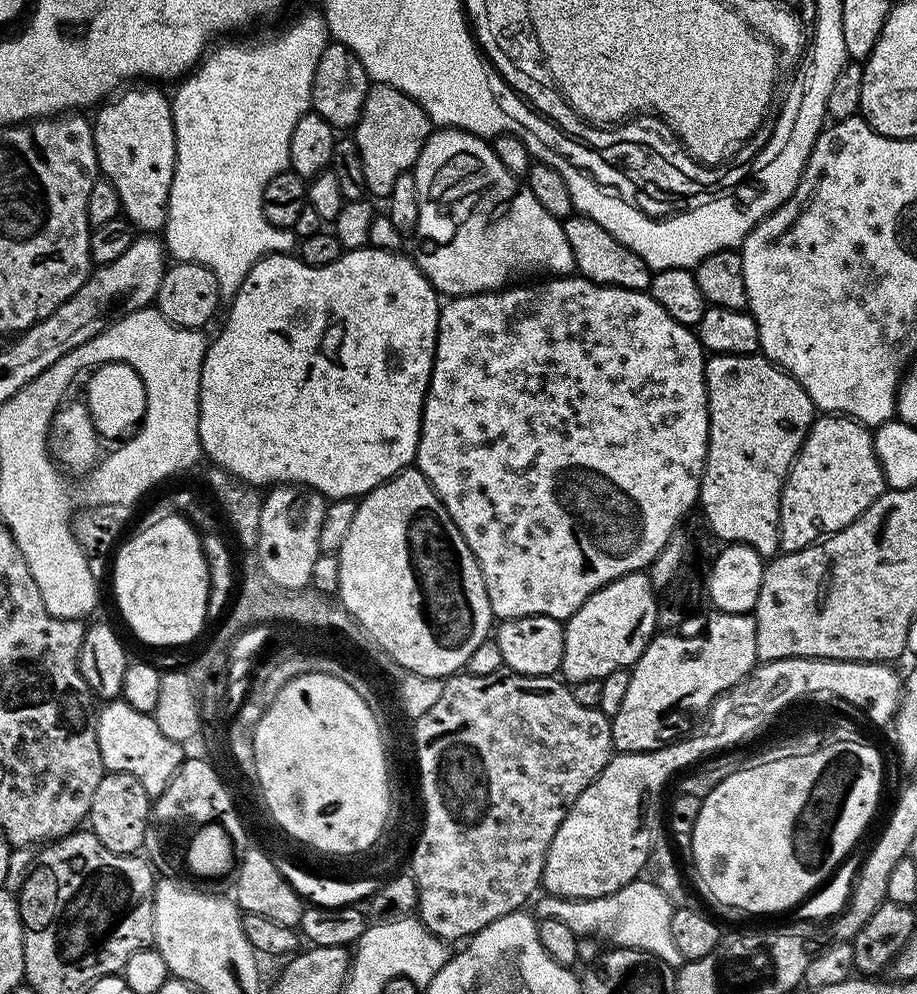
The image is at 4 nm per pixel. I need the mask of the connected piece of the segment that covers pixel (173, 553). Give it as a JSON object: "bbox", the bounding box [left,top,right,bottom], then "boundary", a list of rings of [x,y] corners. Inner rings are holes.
{"bbox":[111,516,208,648],"boundary":[[[161,516],[158,522],[145,523],[143,527],[137,536],[130,537],[121,546],[116,565],[111,565],[112,592],[129,630],[142,643],[156,648],[176,648],[190,643],[208,620],[208,563],[204,548],[200,545],[196,525],[187,516]]]}

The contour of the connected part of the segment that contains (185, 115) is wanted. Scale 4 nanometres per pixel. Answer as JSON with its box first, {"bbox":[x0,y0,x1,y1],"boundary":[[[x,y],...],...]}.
{"bbox":[162,11,330,302],"boundary":[[[319,11],[304,12],[293,24],[288,24],[277,36],[264,36],[257,44],[224,44],[221,48],[213,47],[201,59],[200,63],[179,81],[180,89],[176,97],[171,97],[172,117],[176,131],[176,169],[174,182],[168,195],[168,223],[162,232],[162,239],[167,252],[173,261],[181,264],[201,264],[206,266],[218,278],[221,301],[231,302],[236,291],[242,286],[246,274],[259,262],[263,256],[273,254],[288,254],[297,247],[298,237],[295,231],[287,228],[275,228],[266,222],[266,214],[262,214],[262,190],[266,190],[266,182],[274,178],[274,174],[285,171],[289,167],[290,134],[294,134],[294,126],[298,118],[302,118],[312,107],[312,83],[314,70],[318,66],[318,58],[322,58],[322,50],[330,43],[328,24]]]}

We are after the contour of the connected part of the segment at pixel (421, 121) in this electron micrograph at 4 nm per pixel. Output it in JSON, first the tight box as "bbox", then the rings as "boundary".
{"bbox":[354,83,434,198],"boundary":[[[373,83],[369,87],[360,120],[354,129],[354,139],[362,158],[362,170],[366,173],[366,186],[373,197],[386,198],[390,194],[390,190],[394,190],[394,182],[398,182],[400,175],[415,169],[418,154],[422,154],[422,146],[426,146],[433,131],[434,125],[428,119],[426,110],[414,98],[406,95],[401,88],[377,83]]]}

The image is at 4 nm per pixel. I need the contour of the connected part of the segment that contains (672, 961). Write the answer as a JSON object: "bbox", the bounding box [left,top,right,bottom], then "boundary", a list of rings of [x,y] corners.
{"bbox":[539,878,685,969],"boundary":[[[637,878],[626,887],[619,888],[613,896],[593,900],[564,900],[560,896],[549,895],[545,895],[543,899],[539,915],[564,922],[580,938],[592,936],[595,932],[604,936],[609,932],[613,945],[649,952],[671,968],[679,969],[680,965],[685,963],[684,956],[678,954],[678,946],[674,946],[674,937],[670,935],[673,906],[658,884],[651,879]]]}

